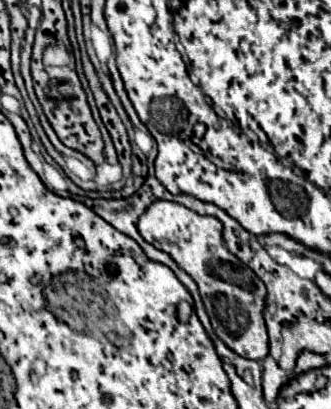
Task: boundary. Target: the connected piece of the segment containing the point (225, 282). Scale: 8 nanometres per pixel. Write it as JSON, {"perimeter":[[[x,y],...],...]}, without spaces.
{"perimeter":[[[155,201],[139,217],[137,229],[147,243],[169,253],[175,263],[193,277],[219,339],[223,339],[241,357],[263,361],[269,355],[269,335],[263,319],[267,289],[263,281],[261,289],[257,289],[255,273],[227,249],[223,223],[217,217],[197,215],[173,201]]]}

